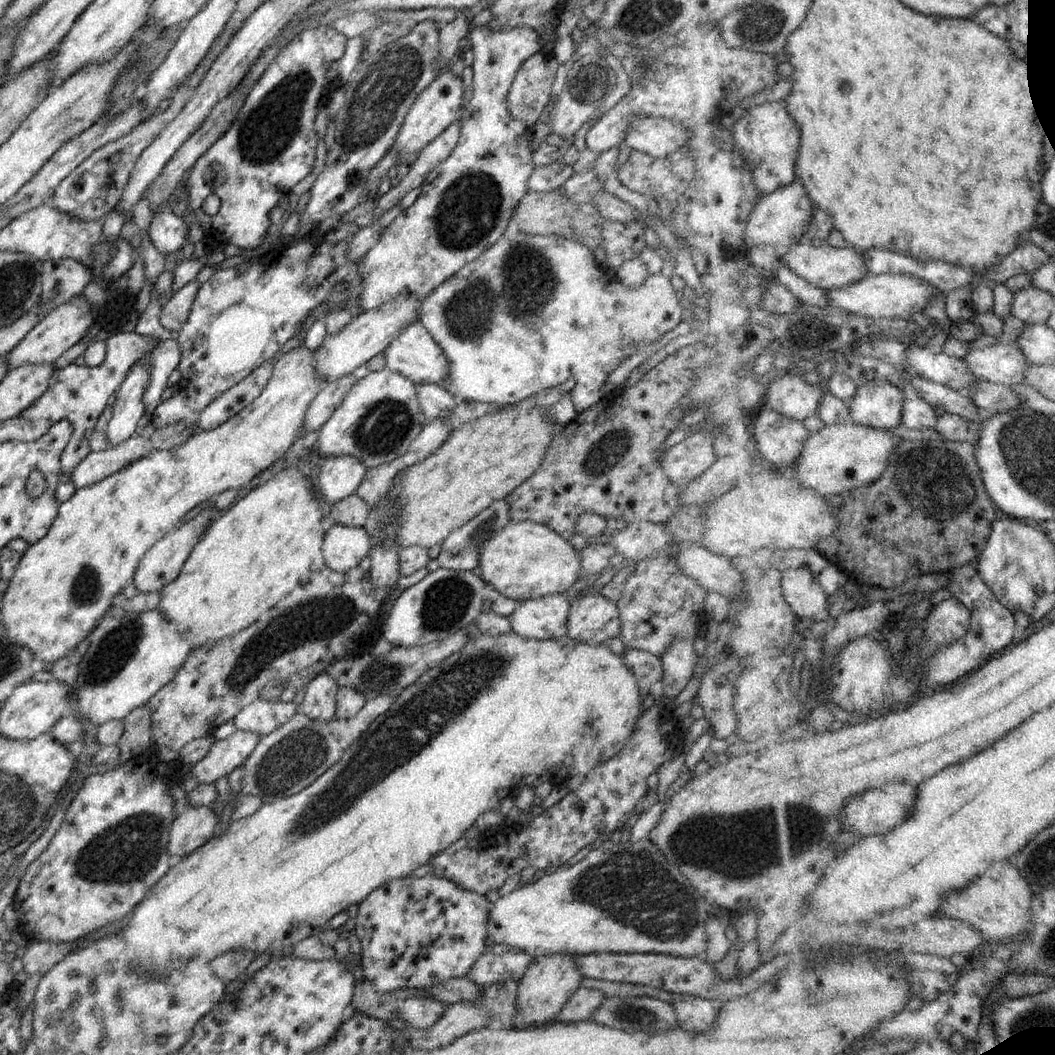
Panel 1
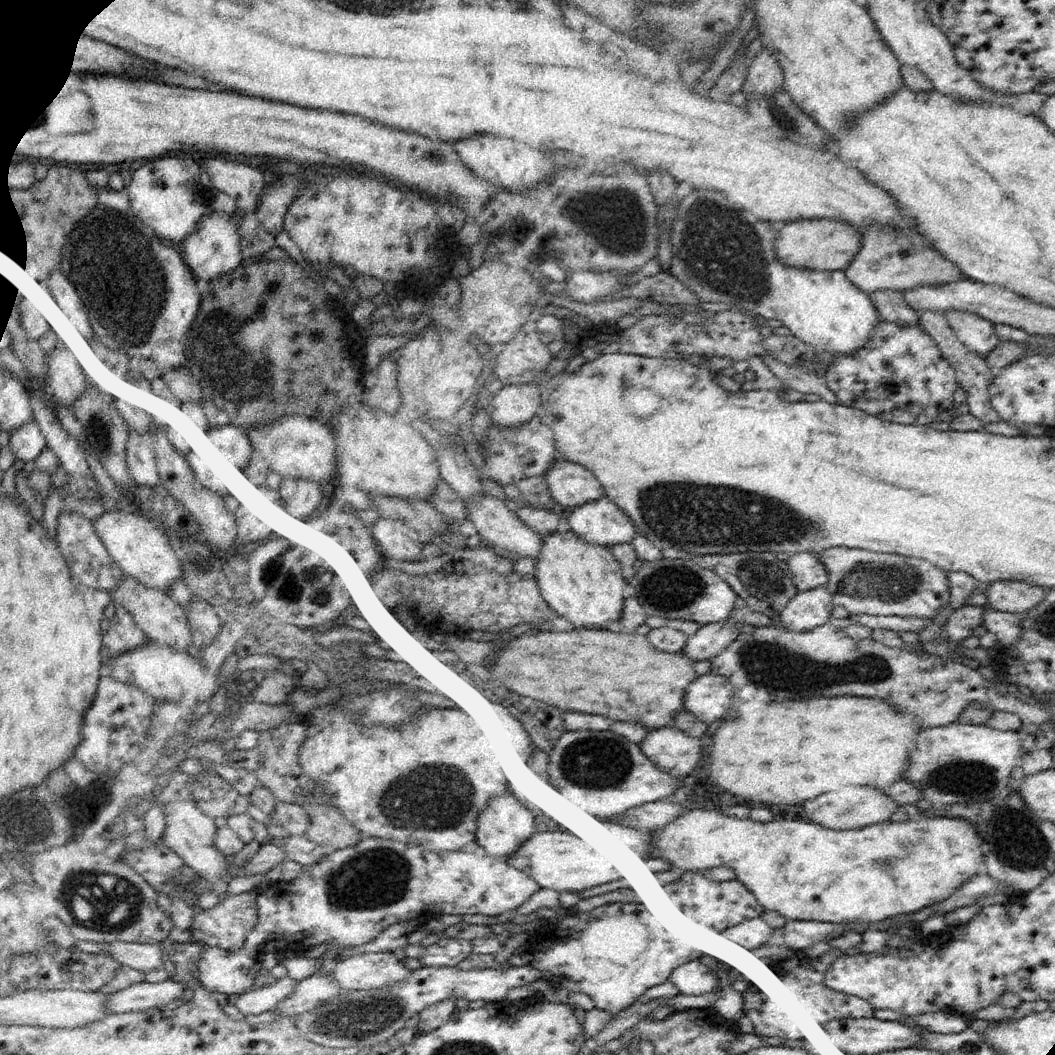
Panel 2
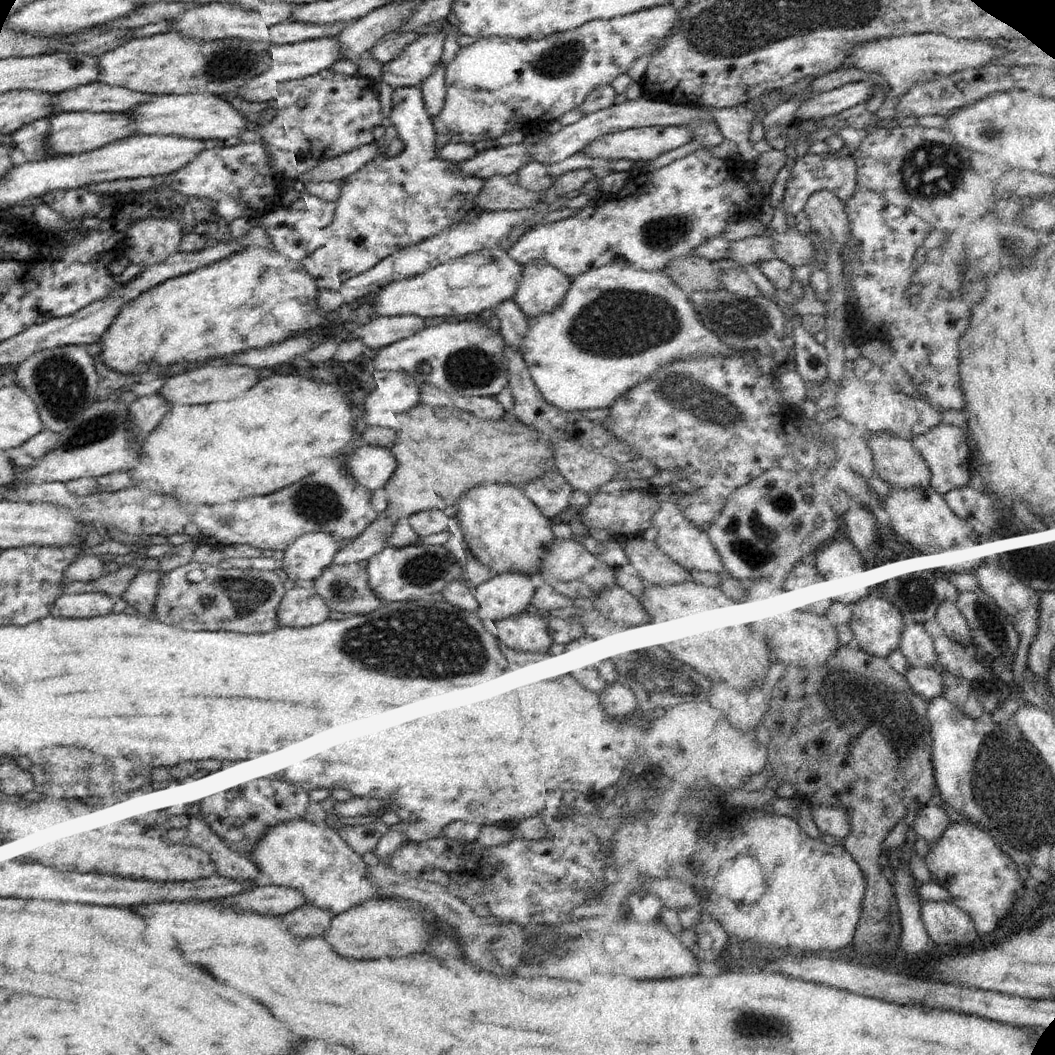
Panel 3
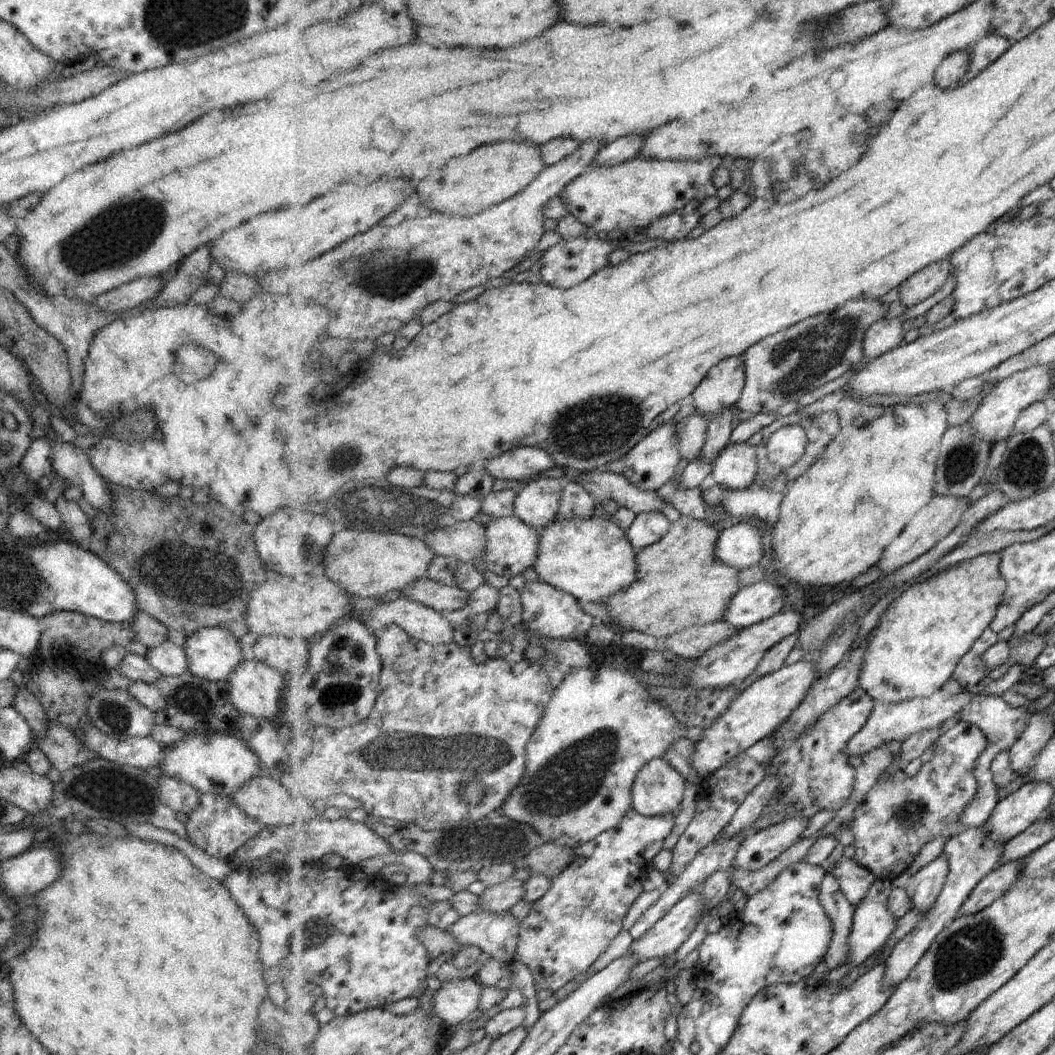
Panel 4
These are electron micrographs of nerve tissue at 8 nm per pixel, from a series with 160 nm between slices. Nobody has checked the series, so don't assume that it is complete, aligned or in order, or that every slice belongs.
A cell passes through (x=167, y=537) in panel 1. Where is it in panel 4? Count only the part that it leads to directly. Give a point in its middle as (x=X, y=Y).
(x=932, y=525)

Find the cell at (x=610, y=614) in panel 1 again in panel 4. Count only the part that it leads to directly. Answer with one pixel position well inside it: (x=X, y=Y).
(x=523, y=464)

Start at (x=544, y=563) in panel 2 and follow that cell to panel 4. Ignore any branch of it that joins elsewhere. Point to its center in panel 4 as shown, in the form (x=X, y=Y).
(x=592, y=558)

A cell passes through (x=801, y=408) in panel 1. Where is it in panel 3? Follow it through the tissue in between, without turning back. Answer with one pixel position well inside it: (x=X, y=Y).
(x=843, y=567)

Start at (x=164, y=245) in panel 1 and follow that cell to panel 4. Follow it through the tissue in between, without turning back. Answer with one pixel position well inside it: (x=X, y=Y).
(x=874, y=925)

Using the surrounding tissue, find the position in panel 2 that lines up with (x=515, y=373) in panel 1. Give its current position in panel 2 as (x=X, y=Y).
(x=437, y=723)

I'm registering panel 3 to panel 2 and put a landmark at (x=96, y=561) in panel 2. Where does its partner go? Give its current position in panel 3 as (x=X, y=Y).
(x=991, y=519)

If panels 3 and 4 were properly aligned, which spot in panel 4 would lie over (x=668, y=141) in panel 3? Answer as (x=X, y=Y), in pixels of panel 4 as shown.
(x=601, y=970)

